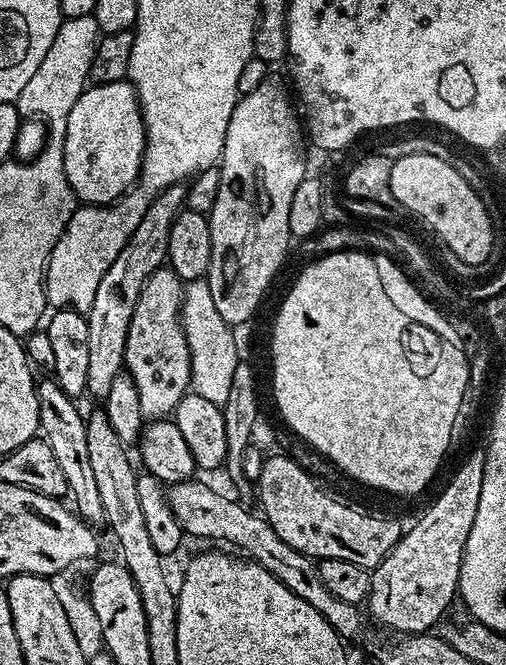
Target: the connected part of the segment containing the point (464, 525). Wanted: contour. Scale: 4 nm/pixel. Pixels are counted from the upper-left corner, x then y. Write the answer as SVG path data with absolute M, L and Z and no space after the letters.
M478 450L453 474L444 493L425 510L424 517L401 535L378 567L371 569L366 612L379 627L396 634L432 632L452 600L454 604L466 538L470 538L470 526L474 526L474 514L478 514L483 473L484 452Z

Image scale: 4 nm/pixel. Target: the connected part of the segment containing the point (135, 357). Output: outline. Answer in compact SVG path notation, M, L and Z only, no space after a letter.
M162 266L144 284L142 294L138 298L138 306L134 306L134 314L130 318L130 326L126 334L123 371L138 386L138 402L142 402L142 414L146 418L168 418L176 411L176 404L190 391L191 384L191 352L187 345L186 334L181 324L182 281L170 266Z

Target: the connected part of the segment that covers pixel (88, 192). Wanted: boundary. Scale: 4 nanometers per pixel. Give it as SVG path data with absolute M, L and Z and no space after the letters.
M119 80L85 88L74 102L70 118L66 118L64 139L66 182L70 182L77 201L84 206L99 206L125 195L140 176L144 141L140 99L131 83Z

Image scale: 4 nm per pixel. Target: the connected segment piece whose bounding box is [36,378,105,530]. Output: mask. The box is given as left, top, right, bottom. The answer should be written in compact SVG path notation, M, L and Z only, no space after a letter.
M54 378L40 380L36 386L38 398L38 422L42 438L50 446L54 454L54 462L58 462L58 470L62 470L67 491L72 491L71 503L80 519L91 528L100 530L105 527L102 498L98 498L98 485L90 467L90 454L86 447L85 413L76 409L77 401L66 394Z

